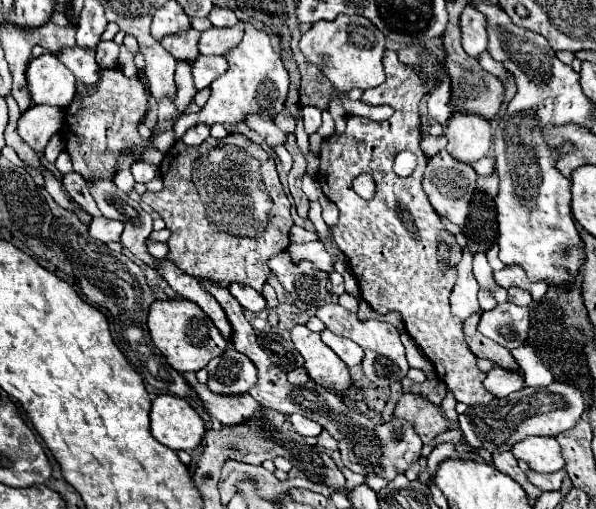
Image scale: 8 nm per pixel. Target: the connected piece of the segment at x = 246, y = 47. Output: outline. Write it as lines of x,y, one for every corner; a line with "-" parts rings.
246,23
246,31
244,31
244,39
240,41
240,45
230,51
230,55
226,55
230,69
226,71
226,75
218,77
210,89
212,95
206,103
206,107
200,113
194,115
180,115
176,125
174,125
174,139
180,141
182,135
194,127
194,123
206,123
206,125
214,125
214,123
242,123
244,117
248,113
258,113
262,117
274,117
284,109
284,101
288,95
288,73
282,65
280,55
274,51
270,37
264,31
254,29
250,23

